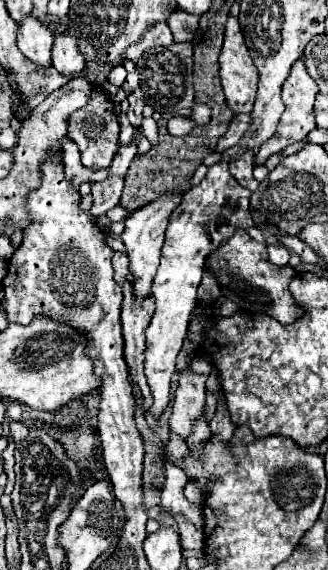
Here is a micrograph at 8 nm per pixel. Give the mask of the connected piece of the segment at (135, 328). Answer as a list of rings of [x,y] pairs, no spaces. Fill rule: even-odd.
[[[130,274],[124,288],[124,302],[122,302],[122,336],[124,336],[124,360],[130,370],[130,378],[136,382],[142,394],[142,410],[144,414],[150,410],[150,386],[144,374],[144,352],[146,352],[146,336],[144,330],[150,322],[150,314],[154,314],[154,296],[146,298],[146,302],[134,302],[134,294],[130,294]]]

